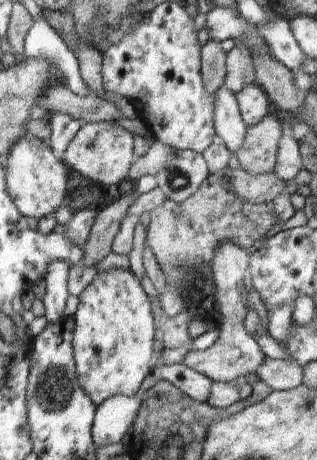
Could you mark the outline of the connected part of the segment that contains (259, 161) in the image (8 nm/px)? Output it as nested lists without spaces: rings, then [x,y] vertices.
[[[269,114],[255,126],[248,126],[242,147],[234,153],[240,168],[249,174],[273,173],[277,147],[284,132],[279,118]]]

